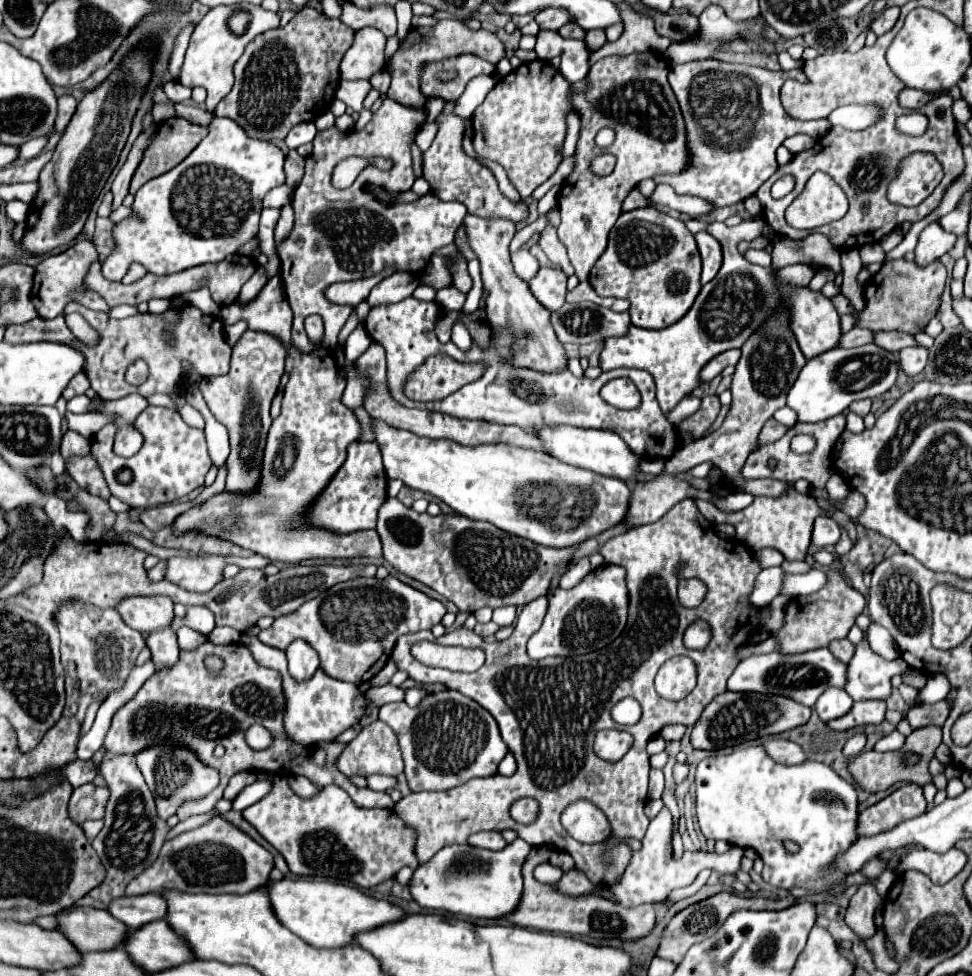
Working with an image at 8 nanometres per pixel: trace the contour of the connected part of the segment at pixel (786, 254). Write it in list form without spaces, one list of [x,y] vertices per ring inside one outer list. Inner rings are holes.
[[[811,233],[801,241],[791,241],[781,235],[773,237],[773,267],[781,269],[799,261],[831,267],[835,273],[841,271],[841,251],[837,251],[825,235]]]

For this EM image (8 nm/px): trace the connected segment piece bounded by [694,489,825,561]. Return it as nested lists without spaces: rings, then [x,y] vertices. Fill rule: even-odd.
[[[791,489],[783,499],[767,499],[767,497],[755,497],[755,501],[741,509],[741,511],[721,511],[713,503],[702,499],[694,499],[701,513],[715,525],[731,523],[737,531],[737,539],[751,547],[753,551],[773,547],[785,555],[787,561],[805,561],[807,547],[811,543],[811,527],[815,517],[825,515],[825,511],[817,505],[817,501],[811,495],[801,495],[795,489]]]

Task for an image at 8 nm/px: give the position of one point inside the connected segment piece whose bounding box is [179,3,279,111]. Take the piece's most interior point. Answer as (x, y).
(215, 46)

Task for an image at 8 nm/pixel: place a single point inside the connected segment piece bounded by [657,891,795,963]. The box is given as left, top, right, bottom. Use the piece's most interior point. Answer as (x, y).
(699, 921)

